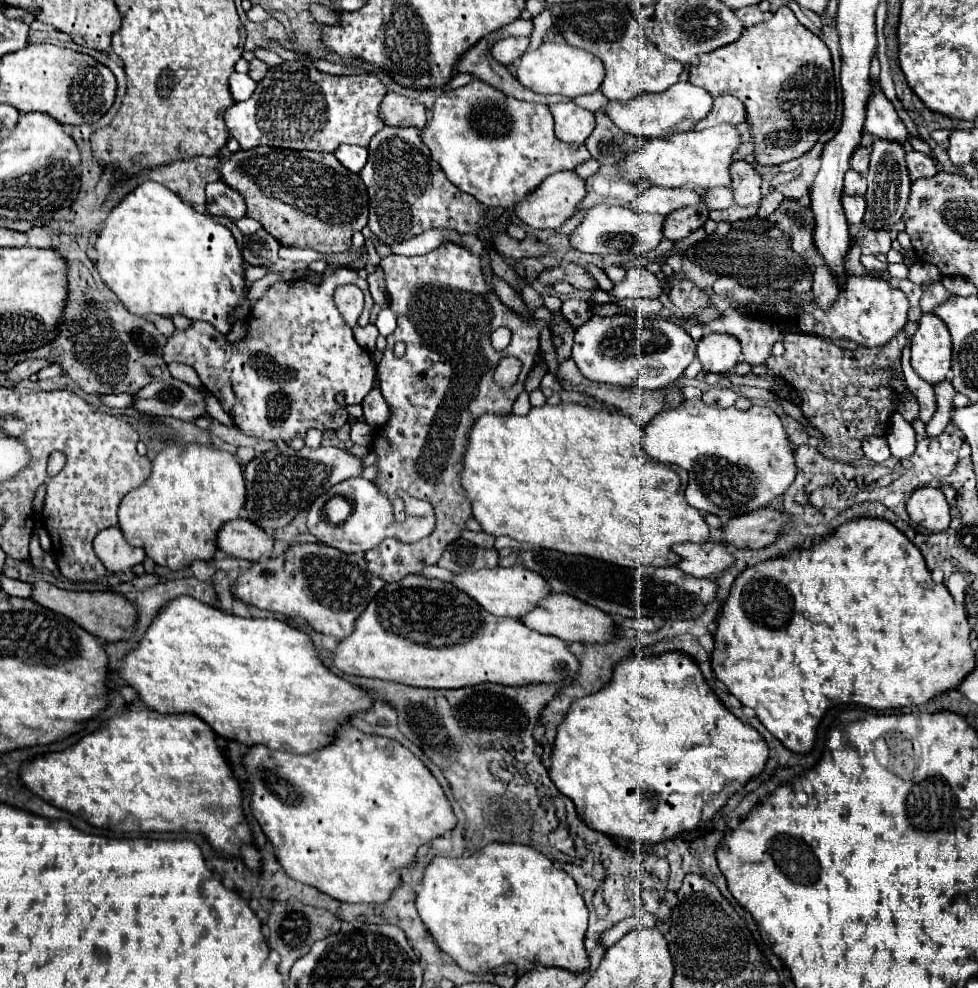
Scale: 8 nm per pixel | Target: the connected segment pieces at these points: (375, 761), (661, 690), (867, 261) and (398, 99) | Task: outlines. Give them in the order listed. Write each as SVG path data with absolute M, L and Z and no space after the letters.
M342 725L336 741L310 755L272 751L264 745L250 747L244 757L252 783L252 815L278 851L284 871L322 893L346 903L384 903L400 885L400 871L414 863L418 849L456 827L456 815L428 767L398 741L366 735L352 725Z
M672 651L656 659L620 661L606 687L570 705L558 727L550 779L572 799L578 817L594 831L656 845L696 831L702 821L712 819L740 787L764 771L766 761L764 737L722 705L688 653Z
M862 255L860 261L862 261L862 265L866 267L866 271L885 271L889 265L888 262L882 263L878 261L876 257L868 257L868 255Z
M388 93L380 103L380 115L384 117L384 125L390 127L418 127L426 125L426 109L408 99L406 95Z

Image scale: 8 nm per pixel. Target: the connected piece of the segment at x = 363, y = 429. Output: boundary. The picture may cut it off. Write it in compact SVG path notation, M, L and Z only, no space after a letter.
M358 421L356 425L352 425L350 439L352 439L356 445L368 447L368 445L372 443L372 439L374 439L374 429L372 429L366 421Z

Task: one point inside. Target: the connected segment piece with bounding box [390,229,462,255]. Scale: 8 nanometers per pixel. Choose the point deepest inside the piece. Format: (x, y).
(427, 241)

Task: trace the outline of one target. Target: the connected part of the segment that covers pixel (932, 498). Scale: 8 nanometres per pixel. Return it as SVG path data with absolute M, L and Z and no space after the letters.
M920 487L906 503L908 515L914 523L932 533L944 531L950 525L950 505L938 487Z

